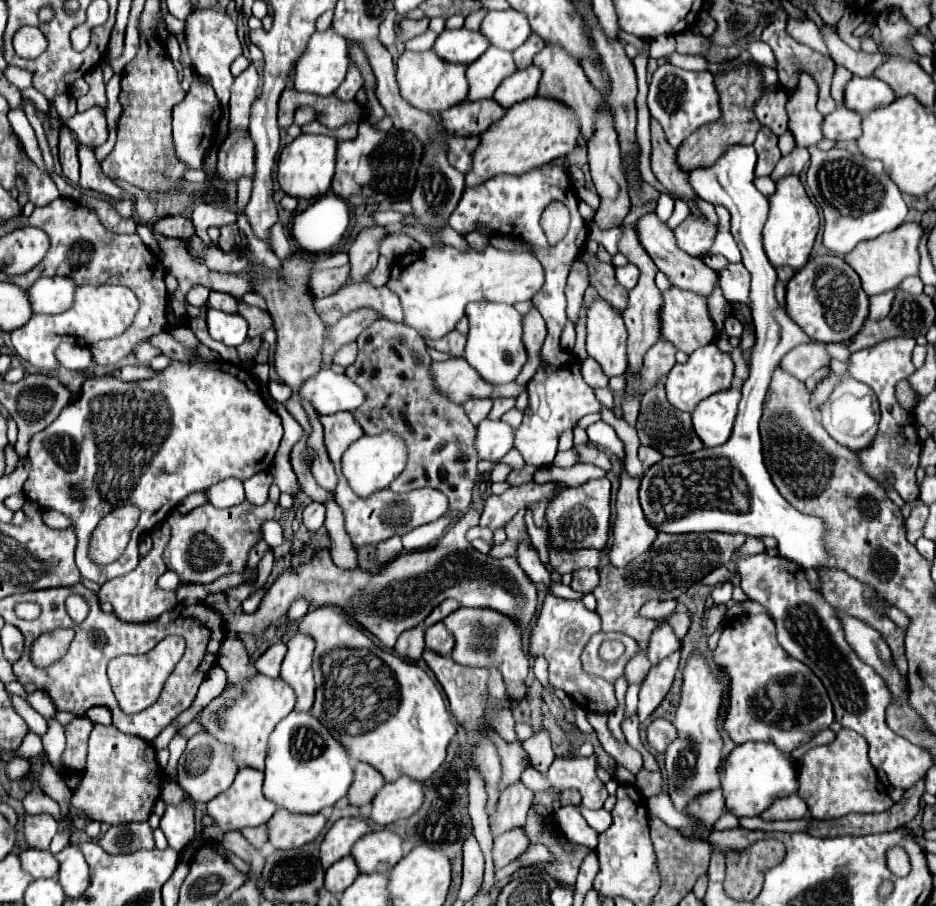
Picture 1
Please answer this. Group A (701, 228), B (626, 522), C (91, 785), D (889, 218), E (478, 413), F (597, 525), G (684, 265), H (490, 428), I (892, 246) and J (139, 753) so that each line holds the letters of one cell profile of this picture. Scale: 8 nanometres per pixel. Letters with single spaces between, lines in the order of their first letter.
A
B
C J
D
E
F
G
H
I

